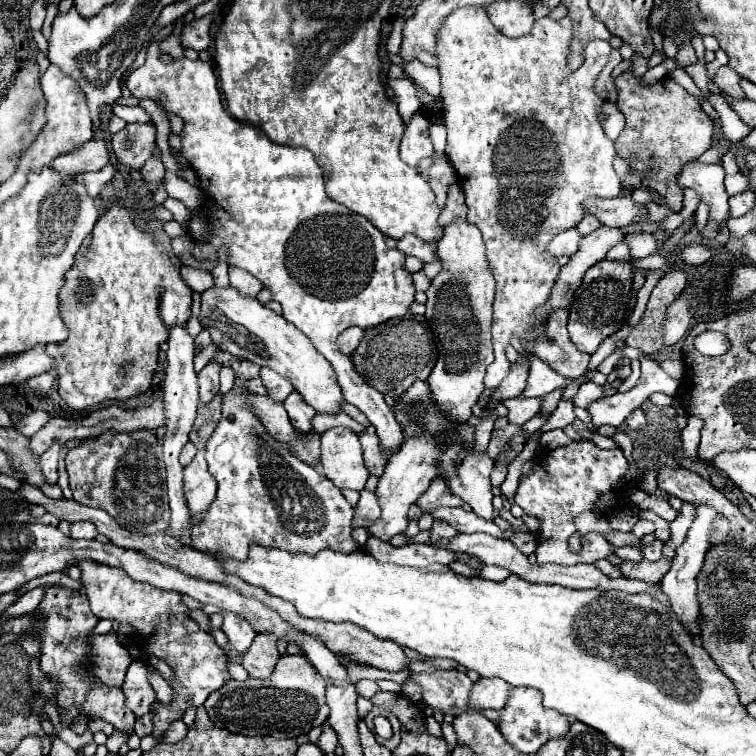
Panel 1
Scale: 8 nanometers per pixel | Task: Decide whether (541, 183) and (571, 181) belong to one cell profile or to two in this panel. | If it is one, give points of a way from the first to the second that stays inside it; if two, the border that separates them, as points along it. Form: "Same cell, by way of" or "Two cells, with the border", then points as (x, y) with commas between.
Same cell, by way of (557, 178)

